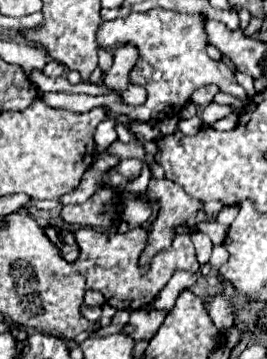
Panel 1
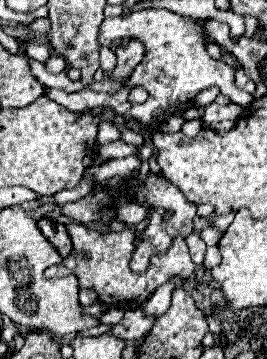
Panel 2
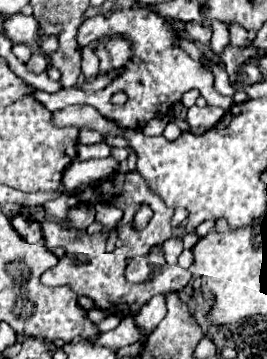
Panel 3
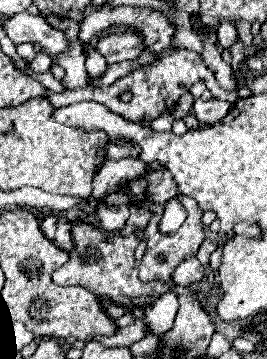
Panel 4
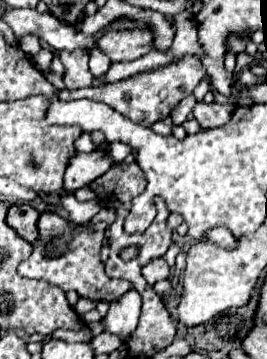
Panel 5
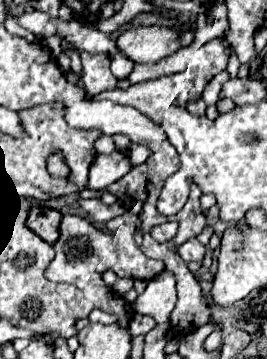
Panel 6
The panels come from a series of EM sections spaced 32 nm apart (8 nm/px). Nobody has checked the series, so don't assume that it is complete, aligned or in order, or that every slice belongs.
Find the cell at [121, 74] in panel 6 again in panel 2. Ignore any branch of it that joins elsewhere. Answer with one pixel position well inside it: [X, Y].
[108, 58]

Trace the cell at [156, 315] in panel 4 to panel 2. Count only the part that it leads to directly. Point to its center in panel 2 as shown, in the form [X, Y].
[158, 304]

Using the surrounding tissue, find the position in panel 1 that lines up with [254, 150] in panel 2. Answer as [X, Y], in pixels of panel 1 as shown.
[254, 147]

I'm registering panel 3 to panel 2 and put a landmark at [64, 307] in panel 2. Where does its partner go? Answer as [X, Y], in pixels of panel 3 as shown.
[61, 312]

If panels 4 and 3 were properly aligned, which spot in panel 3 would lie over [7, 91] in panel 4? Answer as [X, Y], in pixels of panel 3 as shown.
[1, 92]

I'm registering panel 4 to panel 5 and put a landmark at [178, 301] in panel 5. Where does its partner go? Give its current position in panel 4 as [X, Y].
[212, 302]

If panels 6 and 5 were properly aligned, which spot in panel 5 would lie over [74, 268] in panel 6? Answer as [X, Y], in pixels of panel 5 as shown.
[47, 265]

